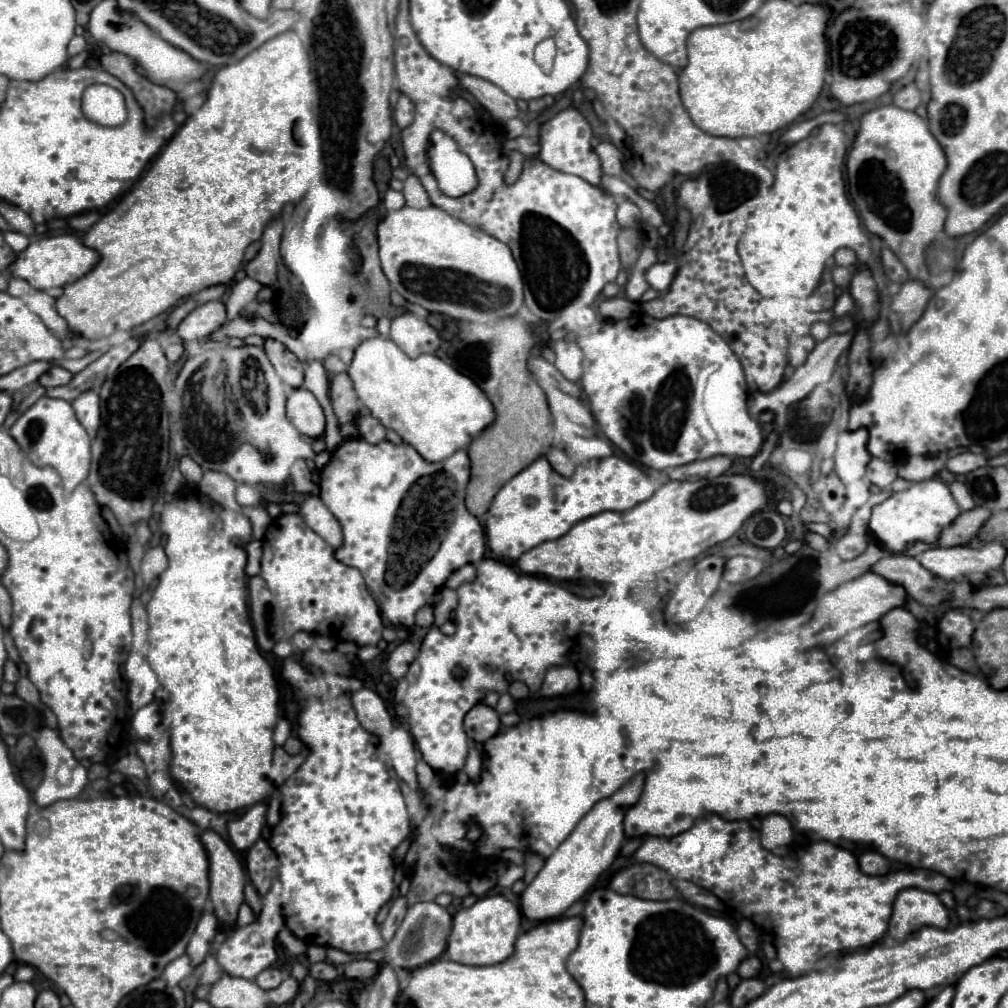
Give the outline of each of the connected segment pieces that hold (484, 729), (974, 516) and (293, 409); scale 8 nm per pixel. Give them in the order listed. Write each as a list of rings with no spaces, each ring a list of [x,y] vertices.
[[[478,703],[464,719],[464,731],[466,735],[476,741],[476,743],[486,743],[488,739],[492,739],[498,731],[500,731],[500,715],[484,705]]]
[[[980,505],[970,511],[962,511],[948,527],[944,527],[940,537],[936,539],[936,545],[954,547],[954,545],[970,543],[970,539],[976,537],[976,533],[980,531],[980,527],[984,525],[984,521],[990,515],[992,515],[992,511],[988,511],[988,507],[980,507]]]
[[[304,387],[290,389],[286,399],[286,415],[290,423],[306,437],[318,439],[324,435],[324,413],[318,399]]]

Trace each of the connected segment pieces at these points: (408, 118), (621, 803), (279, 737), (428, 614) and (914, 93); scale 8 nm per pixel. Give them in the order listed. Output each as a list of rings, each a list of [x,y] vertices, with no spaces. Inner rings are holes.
[[[402,95],[398,105],[394,107],[394,121],[400,129],[404,129],[412,123],[412,119],[414,119],[414,103],[406,95]]]
[[[638,773],[634,779],[624,783],[614,795],[596,803],[568,839],[546,859],[544,867],[536,879],[522,893],[522,913],[532,921],[546,921],[564,915],[564,911],[584,897],[584,893],[596,883],[596,879],[610,869],[610,865],[620,855],[624,843],[624,815],[628,807],[634,807],[640,801],[644,789],[644,773]]]
[[[281,717],[279,721],[274,729],[274,736],[272,733],[272,739],[276,746],[283,746],[291,735],[293,725],[285,717]]]
[[[422,607],[416,613],[416,625],[420,625],[420,627],[432,627],[432,623],[434,623],[434,611],[432,611],[432,607]]]
[[[908,83],[908,85],[904,85],[900,91],[894,93],[892,103],[894,103],[896,107],[900,107],[900,109],[914,111],[914,109],[920,105],[920,91],[916,89],[914,83]]]

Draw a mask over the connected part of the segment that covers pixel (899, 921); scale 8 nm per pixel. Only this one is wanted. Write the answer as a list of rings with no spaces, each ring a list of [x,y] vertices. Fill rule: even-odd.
[[[904,889],[898,893],[894,901],[894,911],[888,927],[888,935],[896,941],[904,941],[910,935],[914,935],[920,927],[938,927],[946,929],[948,909],[942,905],[938,895],[932,895],[928,891],[920,893],[908,893],[918,889]]]

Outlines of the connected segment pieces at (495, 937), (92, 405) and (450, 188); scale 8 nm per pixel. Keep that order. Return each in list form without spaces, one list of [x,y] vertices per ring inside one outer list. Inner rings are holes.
[[[486,895],[472,907],[460,909],[454,915],[452,933],[448,939],[448,957],[462,965],[496,965],[514,953],[514,943],[520,931],[522,913],[520,907],[508,901],[504,895]]]
[[[84,391],[84,395],[78,395],[72,401],[72,407],[76,411],[76,417],[80,419],[82,427],[88,431],[90,437],[96,435],[98,425],[100,425],[100,405],[98,405],[98,395],[94,391]]]
[[[434,131],[430,141],[432,141],[432,145],[428,149],[428,163],[430,163],[432,173],[436,175],[440,189],[450,197],[460,197],[460,195],[472,191],[476,187],[476,171],[474,171],[472,161],[468,159],[468,155],[462,153],[458,149],[456,141],[450,135],[446,135],[444,131]]]

